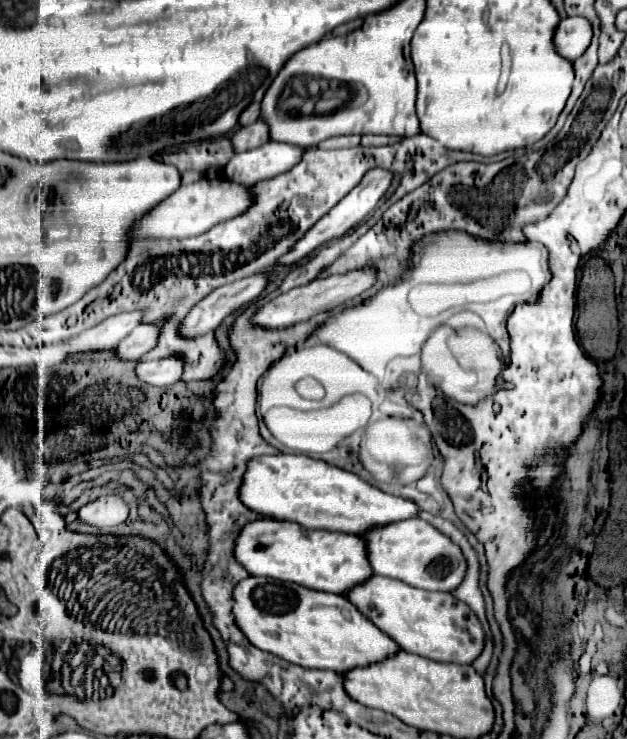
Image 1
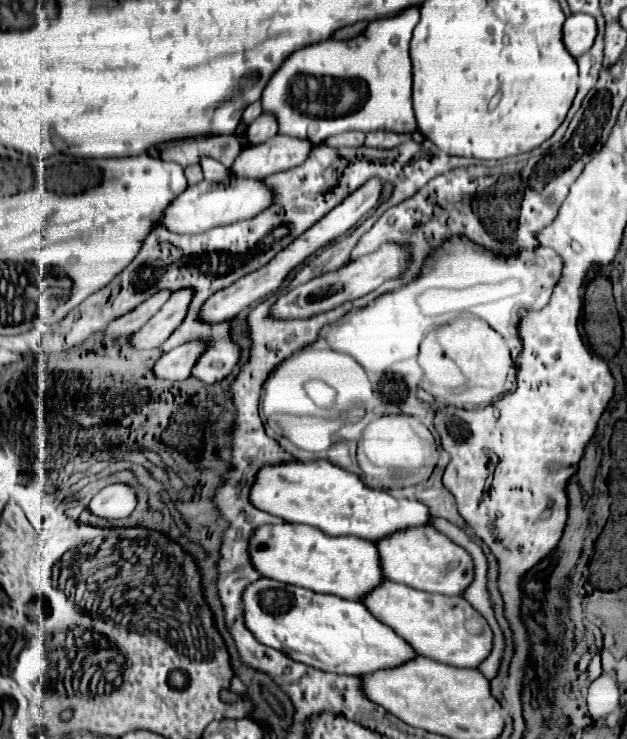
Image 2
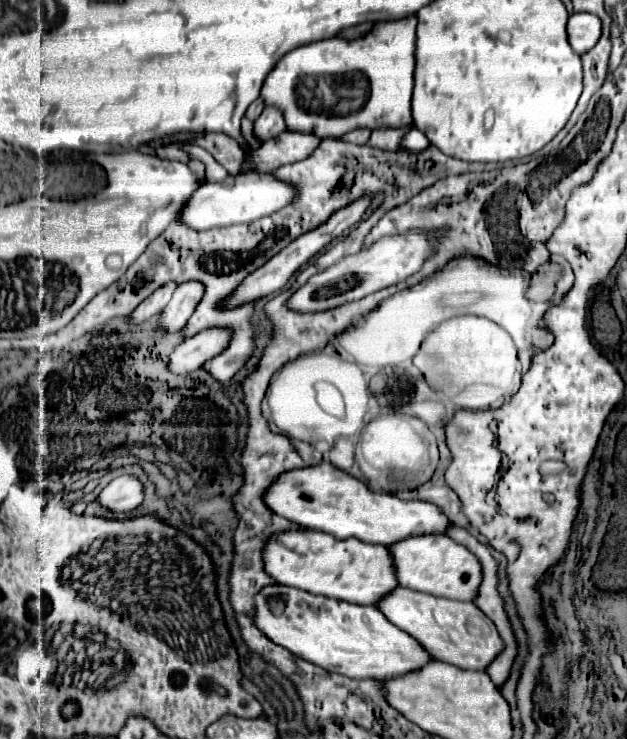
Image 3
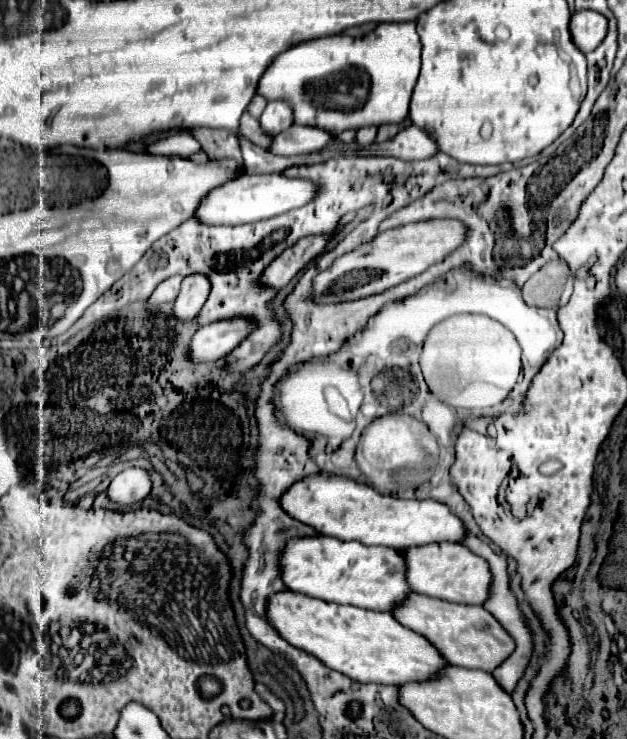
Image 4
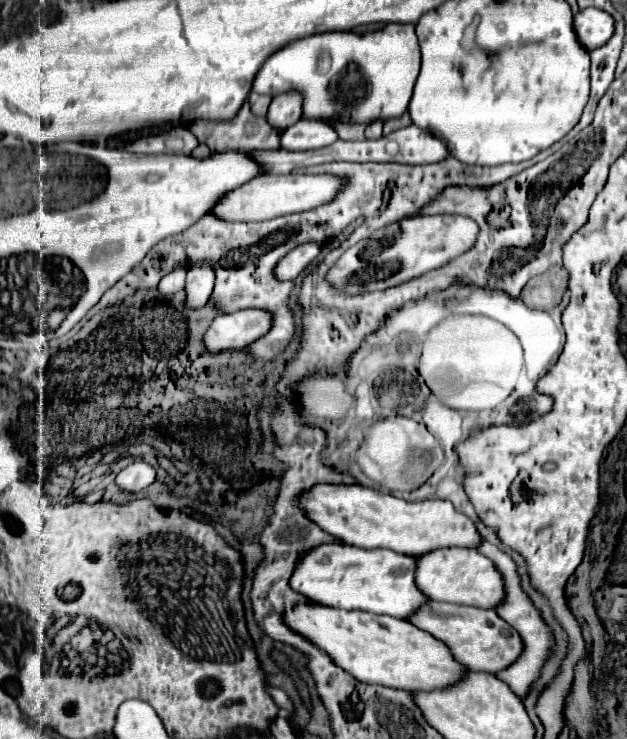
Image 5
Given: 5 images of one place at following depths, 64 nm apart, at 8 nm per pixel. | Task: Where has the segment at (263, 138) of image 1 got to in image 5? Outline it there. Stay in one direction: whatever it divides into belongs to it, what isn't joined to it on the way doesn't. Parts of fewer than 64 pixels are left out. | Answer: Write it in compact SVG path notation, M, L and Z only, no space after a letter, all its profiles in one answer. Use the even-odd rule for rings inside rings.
M284 92L278 94L270 108L268 108L268 122L278 128L278 130L286 130L288 126L296 124L302 118L302 94L300 92Z

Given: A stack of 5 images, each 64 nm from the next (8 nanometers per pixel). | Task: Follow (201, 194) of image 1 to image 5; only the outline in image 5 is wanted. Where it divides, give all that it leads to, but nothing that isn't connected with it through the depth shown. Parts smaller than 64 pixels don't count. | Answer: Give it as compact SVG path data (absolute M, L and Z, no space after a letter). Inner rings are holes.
M262 174L248 184L228 192L216 208L212 210L214 216L220 216L222 220L236 220L236 222L258 222L258 220L272 220L276 216L292 214L292 212L304 212L318 208L320 204L332 202L338 192L344 188L346 180L332 176L332 174L286 174L286 176L276 176L276 174Z

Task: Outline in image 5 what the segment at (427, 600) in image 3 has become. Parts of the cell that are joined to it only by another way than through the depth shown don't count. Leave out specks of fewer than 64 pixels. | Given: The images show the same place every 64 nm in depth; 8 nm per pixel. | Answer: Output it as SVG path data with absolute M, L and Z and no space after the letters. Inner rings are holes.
M428 602L426 606L416 612L410 620L414 626L430 632L438 640L446 642L452 648L454 658L464 664L468 670L498 674L500 670L512 666L524 652L522 636L518 636L516 628L502 620L494 610L482 610L472 606L458 606L458 604L444 604L444 602Z

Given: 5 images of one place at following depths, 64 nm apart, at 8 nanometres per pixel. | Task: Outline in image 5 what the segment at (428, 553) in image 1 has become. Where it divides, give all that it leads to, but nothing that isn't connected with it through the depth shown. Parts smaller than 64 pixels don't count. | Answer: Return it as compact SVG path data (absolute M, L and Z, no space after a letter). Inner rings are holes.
M444 548L428 552L416 558L416 584L418 588L432 600L450 602L450 604L464 604L474 608L498 608L506 598L504 578L494 566L492 560L482 556L478 550L468 548Z

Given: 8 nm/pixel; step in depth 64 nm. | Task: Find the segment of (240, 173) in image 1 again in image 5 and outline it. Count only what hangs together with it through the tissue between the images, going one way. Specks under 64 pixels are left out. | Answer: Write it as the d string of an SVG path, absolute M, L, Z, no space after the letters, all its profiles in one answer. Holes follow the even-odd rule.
M302 118L282 134L282 148L286 150L316 150L334 144L338 138L332 124L324 120Z

